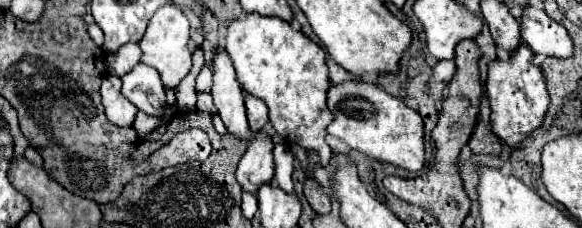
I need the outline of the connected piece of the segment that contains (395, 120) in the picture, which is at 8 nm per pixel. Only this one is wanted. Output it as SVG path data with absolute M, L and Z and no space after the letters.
M355 80L331 86L327 106L335 114L335 120L327 126L327 132L341 138L351 148L405 170L419 170L425 164L421 116L379 86Z

